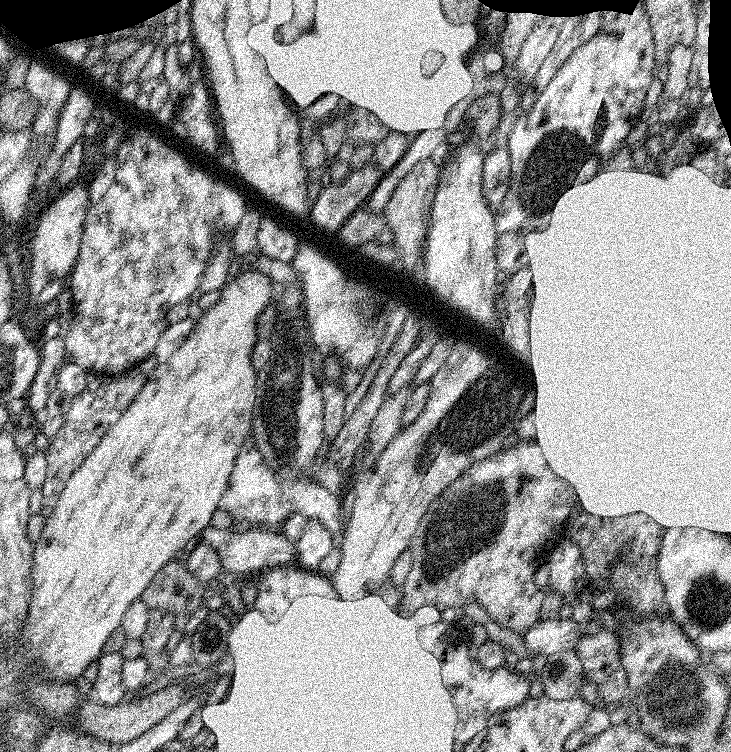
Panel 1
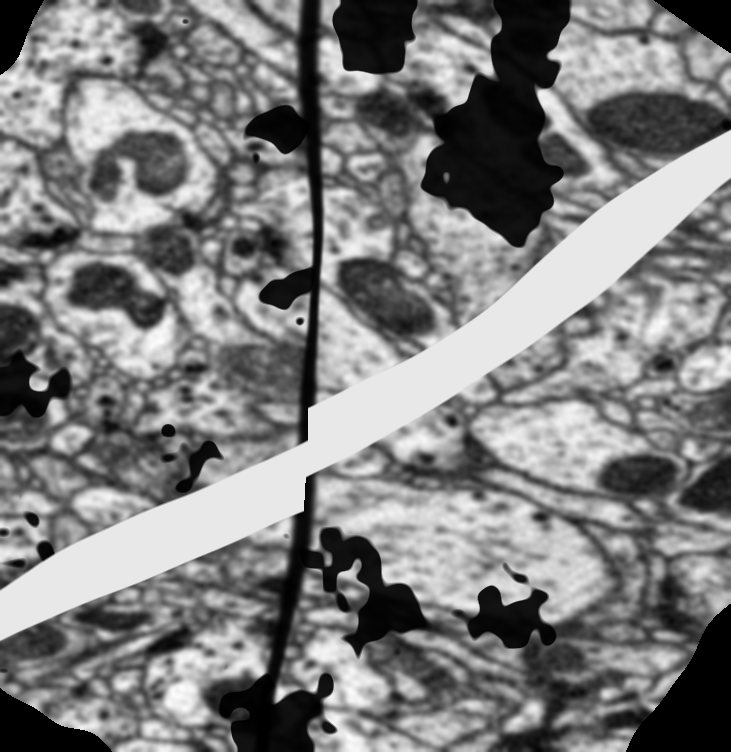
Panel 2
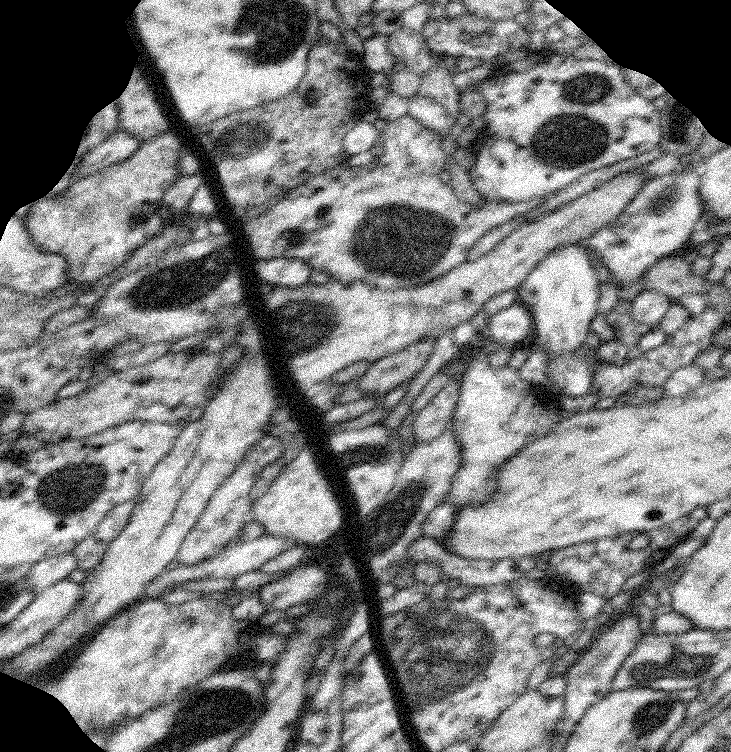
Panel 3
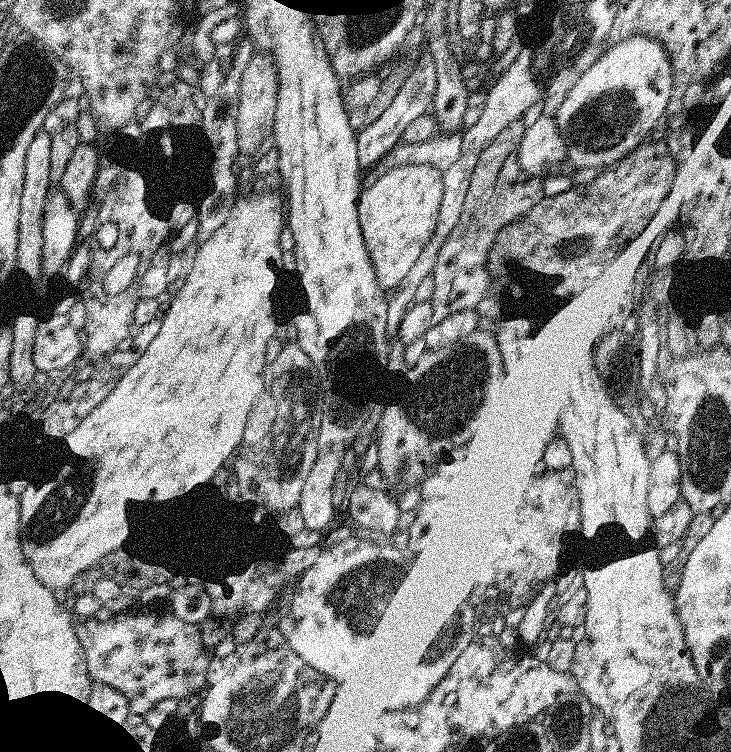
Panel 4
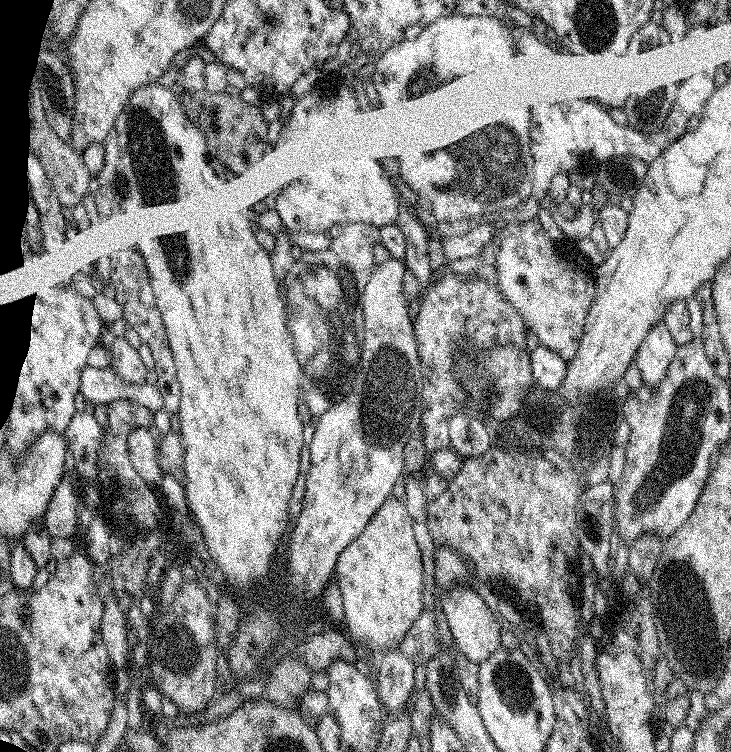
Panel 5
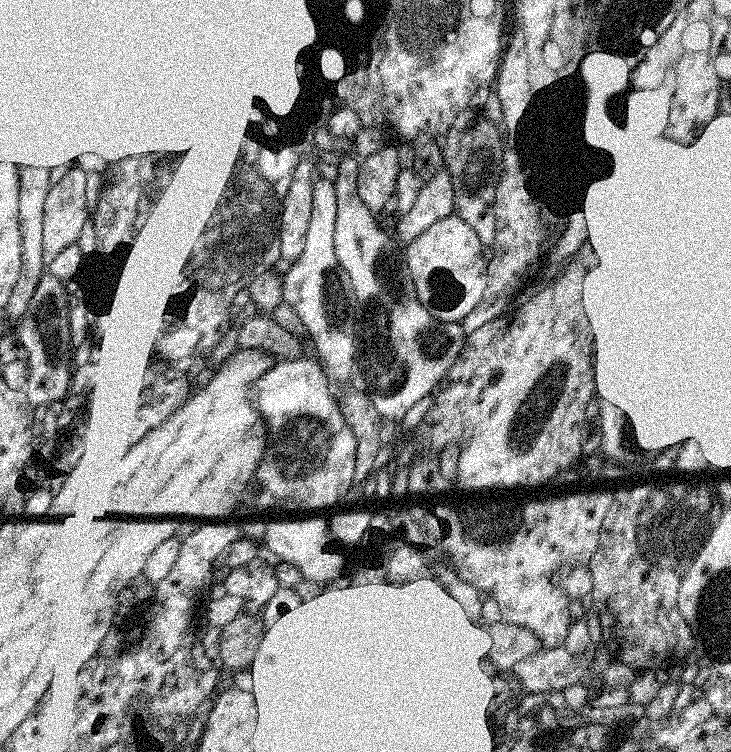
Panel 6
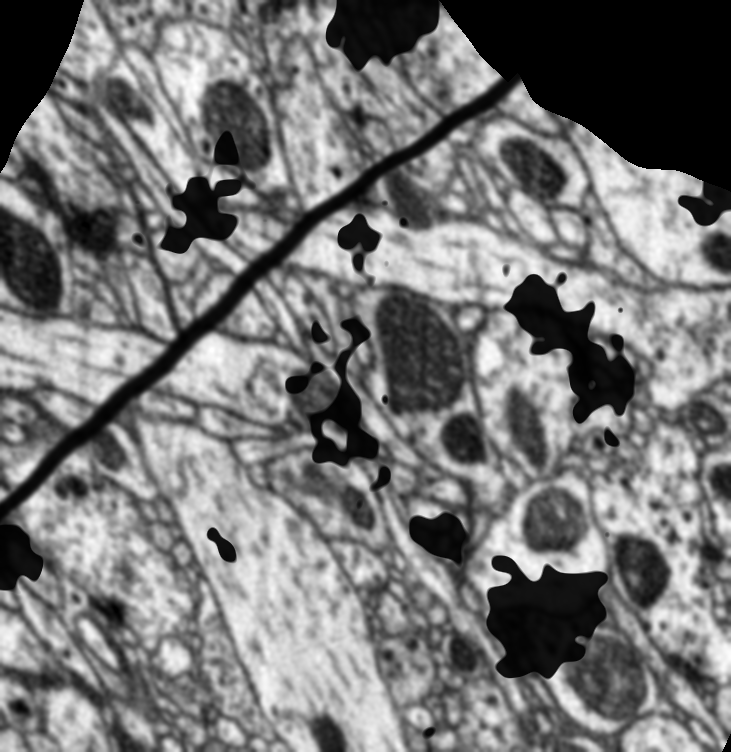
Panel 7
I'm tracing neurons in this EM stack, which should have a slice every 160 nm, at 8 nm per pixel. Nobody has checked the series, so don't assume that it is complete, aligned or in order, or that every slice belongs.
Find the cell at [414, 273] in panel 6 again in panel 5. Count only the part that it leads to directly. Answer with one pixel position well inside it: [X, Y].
[380, 573]

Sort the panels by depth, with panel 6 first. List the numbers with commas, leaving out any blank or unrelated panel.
6, 3, 1, 7, 4, 5, 2

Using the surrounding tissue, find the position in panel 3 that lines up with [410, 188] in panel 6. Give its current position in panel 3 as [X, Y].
[289, 566]

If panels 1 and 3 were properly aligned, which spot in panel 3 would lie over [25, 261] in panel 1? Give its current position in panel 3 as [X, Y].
[557, 732]

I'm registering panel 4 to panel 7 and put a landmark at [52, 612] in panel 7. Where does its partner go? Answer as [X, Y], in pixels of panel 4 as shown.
[51, 218]

